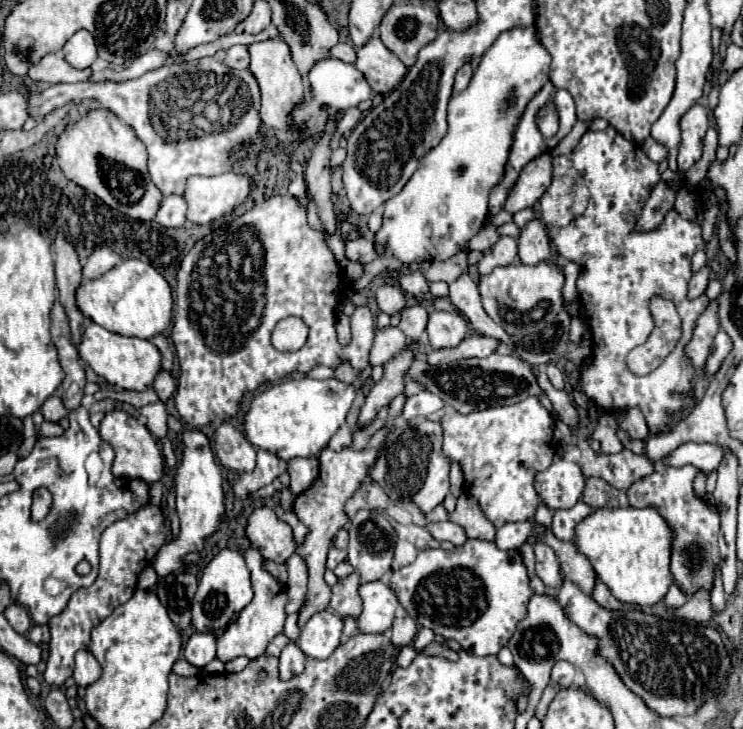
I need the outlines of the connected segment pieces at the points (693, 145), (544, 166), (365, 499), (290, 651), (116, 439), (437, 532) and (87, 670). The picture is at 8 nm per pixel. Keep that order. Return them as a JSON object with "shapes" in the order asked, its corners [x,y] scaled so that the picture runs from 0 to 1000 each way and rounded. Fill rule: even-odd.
{"shapes":[[[[933,144],[917,160],[914,171],[917,171],[917,199],[914,199],[911,226],[917,235],[925,235],[933,224],[938,224],[943,218],[946,188],[954,174],[952,150],[946,144]]],[[[734,210],[707,226],[707,232],[701,235],[699,246],[693,248],[690,259],[682,267],[680,289],[690,295],[701,287],[717,284],[725,276],[725,270],[736,262],[739,251],[742,251],[742,213]]],[[[499,657],[489,660],[475,682],[464,690],[464,704],[472,712],[483,698],[518,698],[518,674]]],[[[389,882],[378,893],[378,898],[376,898],[376,923],[378,923],[378,931],[386,934],[386,931],[408,923],[410,907],[413,907],[413,898],[405,893],[405,888],[400,882]]],[[[152,561],[141,567],[141,575],[136,578],[133,597],[139,605],[144,605],[155,619],[152,632],[152,652],[155,654],[171,654],[171,657],[192,657],[198,663],[209,663],[219,652],[219,621],[211,608],[211,602],[203,597],[203,591],[184,580],[174,567],[163,561]]],[[[596,715],[596,717],[577,717],[575,720],[577,731],[591,739],[591,742],[607,742],[610,748],[623,748],[631,737],[626,731],[623,723],[618,723],[615,717],[610,715]]],[[[106,893],[101,898],[101,923],[98,931],[106,942],[120,942],[136,929],[136,915],[120,893]]]]}

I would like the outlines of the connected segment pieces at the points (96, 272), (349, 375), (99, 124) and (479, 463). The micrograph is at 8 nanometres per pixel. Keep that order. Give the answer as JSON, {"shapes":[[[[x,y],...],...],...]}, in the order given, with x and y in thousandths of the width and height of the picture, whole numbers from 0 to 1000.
{"shapes":[[[[133,339],[128,342],[120,353],[117,353],[117,361],[112,366],[112,380],[114,383],[128,383],[139,374],[144,374],[147,369],[152,369],[155,364],[160,364],[166,355],[152,344],[152,342],[144,342],[144,339]]],[[[459,495],[456,503],[451,503],[451,517],[462,525],[475,525],[480,517],[480,509],[472,503],[470,495]]],[[[144,150],[120,152],[109,166],[93,171],[77,196],[77,221],[90,246],[131,267],[149,287],[187,303],[203,303],[217,281],[217,262],[198,237],[198,204],[171,174]]],[[[709,545],[693,556],[669,556],[653,564],[637,564],[623,569],[618,564],[599,567],[591,578],[596,586],[596,624],[620,638],[626,654],[629,679],[634,679],[655,712],[666,723],[677,723],[685,715],[709,715],[717,712],[725,690],[720,674],[720,652],[736,643],[747,630],[747,605],[744,605],[744,572],[725,553],[723,545]]]]}

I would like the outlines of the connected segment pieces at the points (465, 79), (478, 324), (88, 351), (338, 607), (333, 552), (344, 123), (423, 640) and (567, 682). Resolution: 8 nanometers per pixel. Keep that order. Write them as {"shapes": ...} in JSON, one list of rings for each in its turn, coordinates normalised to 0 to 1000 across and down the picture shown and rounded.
{"shapes":[[[[629,84],[629,86],[626,86],[618,97],[615,97],[615,103],[612,103],[612,117],[610,117],[610,125],[612,125],[612,128],[623,125],[623,122],[631,117],[634,103],[637,103],[637,95],[634,95],[634,86]]],[[[629,372],[620,374],[620,380],[610,388],[604,388],[604,410],[607,416],[631,438],[634,449],[642,457],[672,462],[680,473],[685,473],[685,460],[677,454],[674,446],[669,446],[647,421],[642,388],[631,380]]],[[[117,440],[112,468],[106,473],[106,490],[136,517],[141,517],[149,528],[176,536],[192,536],[206,531],[211,512],[217,509],[217,481],[201,468],[187,462],[166,462],[157,457],[147,457],[136,446]]],[[[475,786],[448,802],[445,835],[459,846],[480,849],[486,844],[486,819],[483,819],[483,786]]],[[[445,750],[443,753],[443,764],[440,764],[440,781],[451,781],[459,770],[464,770],[464,764],[467,764],[467,756],[464,753]]],[[[467,150],[464,152],[464,158],[462,158],[462,163],[459,163],[459,169],[456,169],[456,177],[454,177],[454,182],[451,182],[451,188],[448,188],[448,204],[454,202],[454,185],[467,185],[478,171],[480,171],[480,166],[483,166],[483,160],[486,160],[486,155],[483,155],[483,150]]],[[[564,863],[559,879],[556,879],[556,890],[559,893],[569,893],[575,885],[580,885],[585,877],[585,871],[580,868],[580,863]]],[[[750,907],[742,920],[742,934],[755,942],[769,942],[771,931],[774,931],[774,912],[769,912],[766,907]]]]}

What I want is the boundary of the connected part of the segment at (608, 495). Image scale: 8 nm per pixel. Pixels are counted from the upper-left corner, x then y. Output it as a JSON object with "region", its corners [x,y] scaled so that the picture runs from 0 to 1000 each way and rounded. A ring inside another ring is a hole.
{"region":[[[793,654],[787,674],[785,674],[785,687],[798,698],[830,698],[833,695],[833,674],[822,665],[817,665],[812,657]]]}

